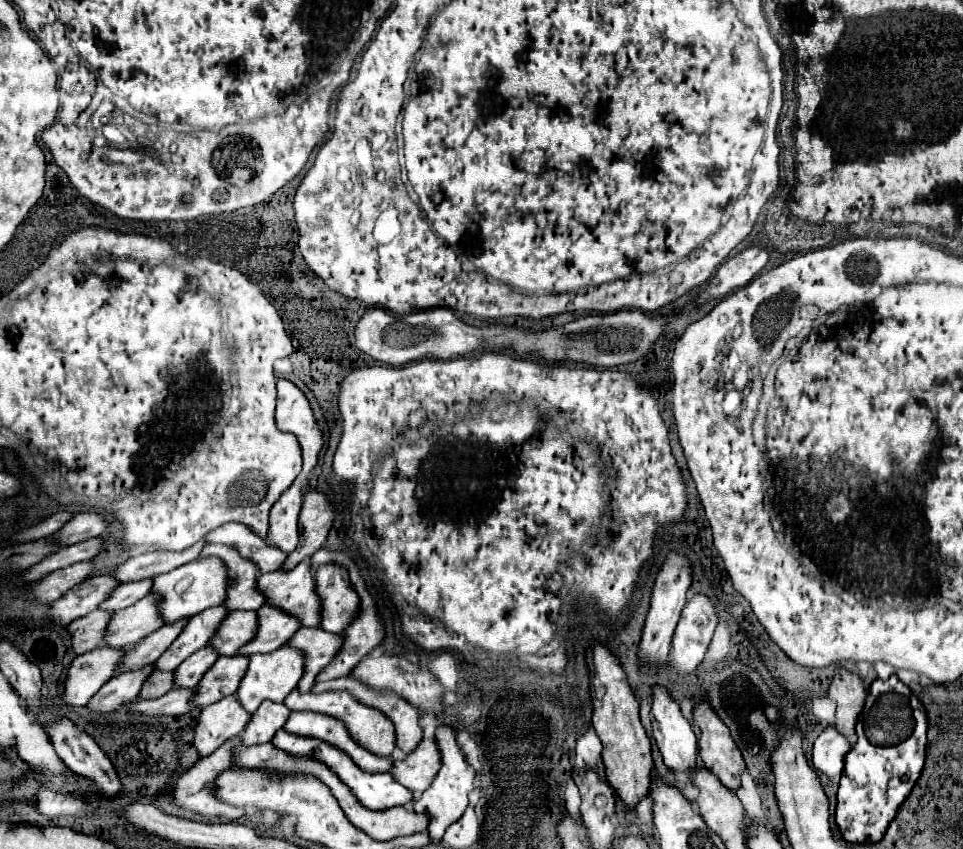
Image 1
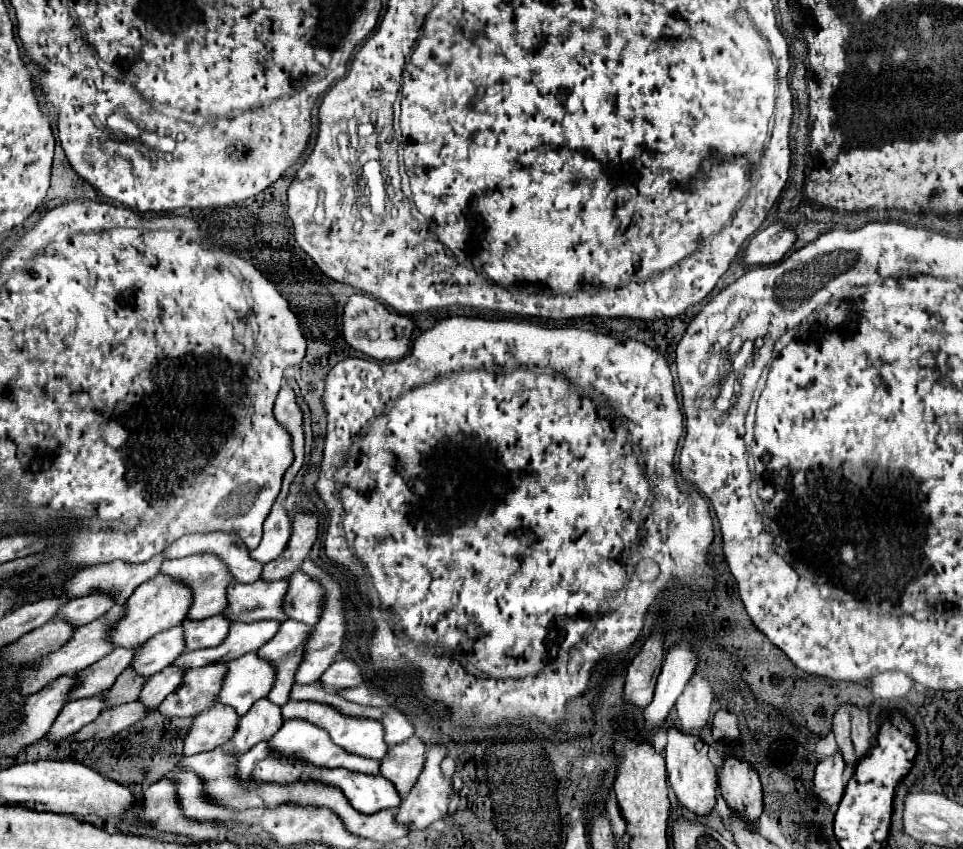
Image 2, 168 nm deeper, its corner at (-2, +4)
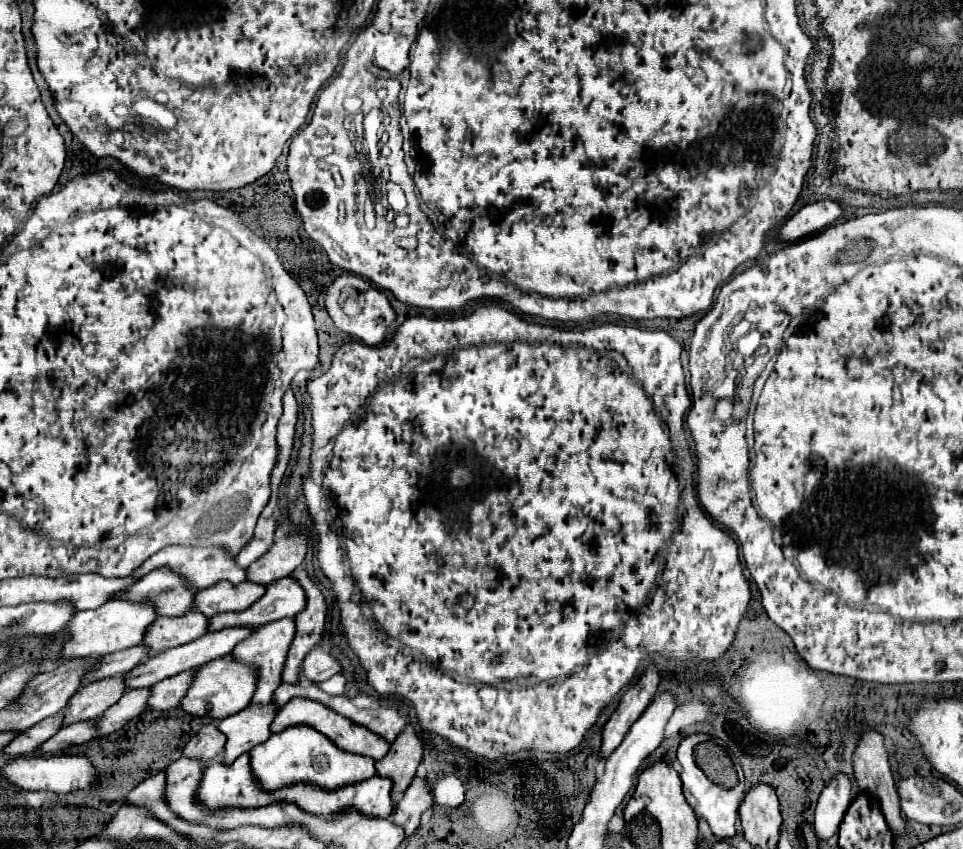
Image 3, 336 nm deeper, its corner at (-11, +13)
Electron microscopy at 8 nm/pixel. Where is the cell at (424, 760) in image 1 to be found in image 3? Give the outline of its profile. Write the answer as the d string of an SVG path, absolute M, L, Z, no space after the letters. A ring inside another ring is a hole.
M406 728L396 736L388 754L376 760L376 774L392 780L392 802L396 804L410 786L418 764L422 762L424 746L412 728Z

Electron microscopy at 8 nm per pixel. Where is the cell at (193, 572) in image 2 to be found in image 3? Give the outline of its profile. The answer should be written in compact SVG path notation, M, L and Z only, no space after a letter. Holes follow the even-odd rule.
M160 568L140 578L136 584L124 590L124 594L114 594L112 600L150 604L156 610L156 616L182 616L192 606L194 592L182 586L178 574Z

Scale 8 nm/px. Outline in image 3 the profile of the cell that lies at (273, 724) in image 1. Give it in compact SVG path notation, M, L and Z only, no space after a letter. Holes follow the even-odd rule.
M250 704L238 714L232 714L216 724L216 728L226 736L222 764L232 764L240 754L252 750L260 742L270 738L270 722L278 708L274 704Z

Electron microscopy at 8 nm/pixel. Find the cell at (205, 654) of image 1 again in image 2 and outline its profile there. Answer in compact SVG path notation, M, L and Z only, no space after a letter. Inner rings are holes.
M169 665L163 671L151 675L141 691L139 701L143 701L149 709L159 707L159 703L163 703L165 695L171 695L171 691L175 691L175 687L179 687L179 683L183 681L187 667L177 667L177 665Z

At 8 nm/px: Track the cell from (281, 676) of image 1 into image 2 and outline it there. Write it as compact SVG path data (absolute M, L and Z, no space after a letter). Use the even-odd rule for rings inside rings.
M255 651L233 659L227 663L227 667L229 671L217 701L231 705L239 717L243 717L257 699L269 695L277 669L271 661L261 659Z

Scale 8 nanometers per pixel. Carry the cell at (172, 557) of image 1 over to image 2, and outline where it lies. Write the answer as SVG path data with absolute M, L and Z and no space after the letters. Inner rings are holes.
M163 553L155 555L147 563L99 563L95 567L81 569L73 579L65 583L65 591L71 599L89 595L97 589L109 591L115 595L117 603L125 603L125 599L145 581L159 573L163 565Z

